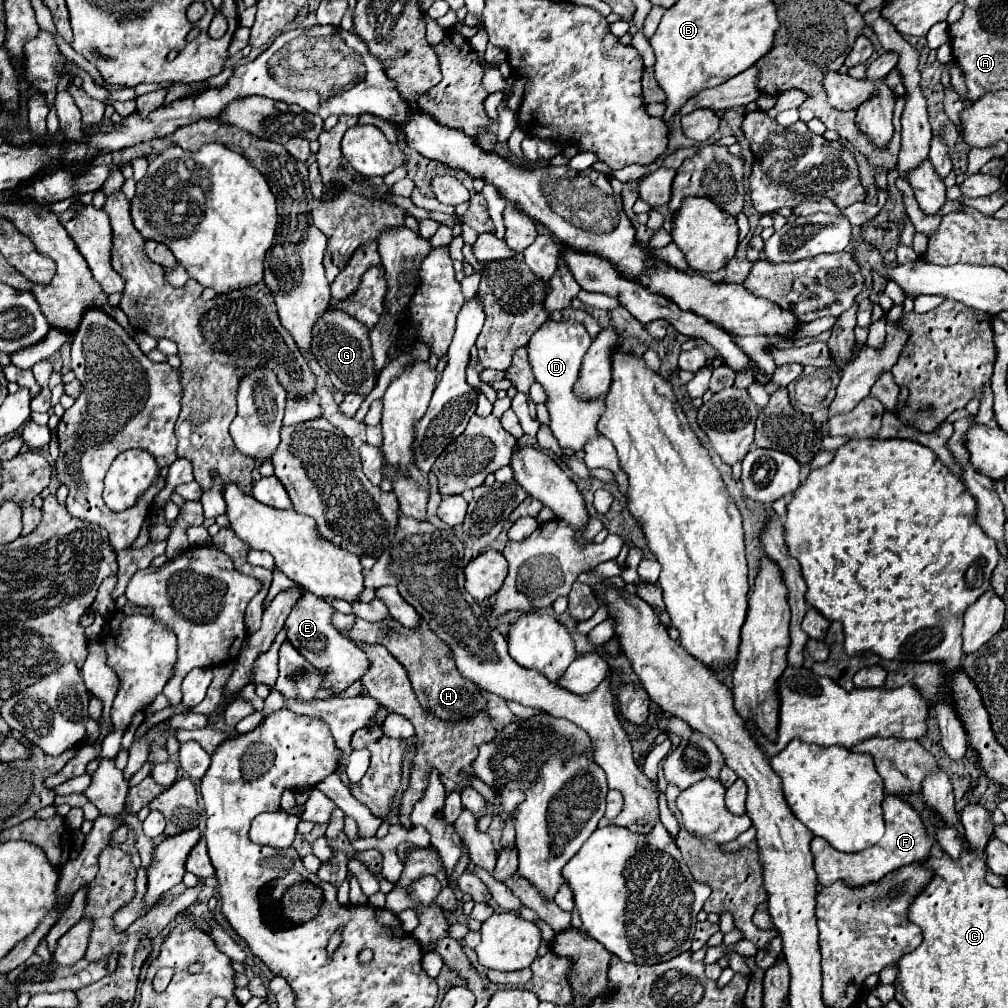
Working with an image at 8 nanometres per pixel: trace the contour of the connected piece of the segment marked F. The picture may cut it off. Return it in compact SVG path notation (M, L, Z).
M887 795L883 801L883 817L885 817L885 829L887 829L883 839L865 851L841 853L833 849L823 837L815 837L811 841L811 853L815 857L815 871L817 871L819 885L831 885L843 879L849 887L861 887L861 885L879 881L883 875L899 867L905 867L909 863L917 863L929 855L931 847L935 845L935 839L923 827L921 815L913 807L909 807L905 799L901 799L899 795Z

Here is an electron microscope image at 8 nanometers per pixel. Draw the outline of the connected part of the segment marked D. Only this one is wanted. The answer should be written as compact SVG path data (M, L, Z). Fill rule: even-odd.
M547 321L537 329L537 333L531 337L531 341L527 345L529 363L533 367L535 379L543 385L543 389L547 393L545 405L549 411L549 429L561 449L583 451L591 439L601 437L601 433L597 431L597 421L601 419L601 413L605 413L605 397L581 399L573 391L573 385L577 383L577 377L581 371L583 355L587 353L591 341L593 339L589 337L589 333L585 331L585 327L581 323Z

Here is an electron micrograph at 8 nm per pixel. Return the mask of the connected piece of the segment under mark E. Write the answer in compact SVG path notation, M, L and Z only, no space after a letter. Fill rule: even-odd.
M307 591L297 601L297 605L293 607L293 611L289 613L289 617L285 621L285 629L287 629L287 641L309 663L313 663L317 669L321 669L325 673L325 679L323 679L321 687L323 689L331 689L333 693L341 693L351 683L355 683L357 679L361 679L361 675L369 667L369 661L367 661L365 653L351 639L343 637L341 631L331 623L333 615L335 615L333 605L329 605L327 601L315 597L313 593Z

